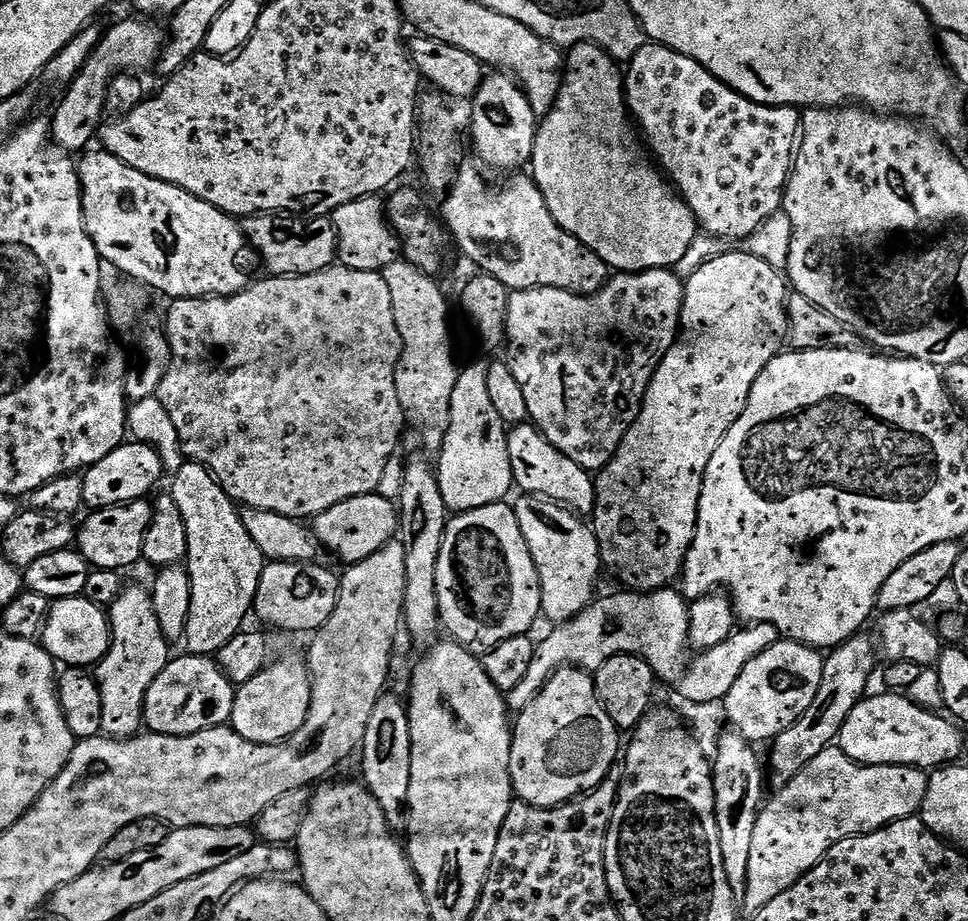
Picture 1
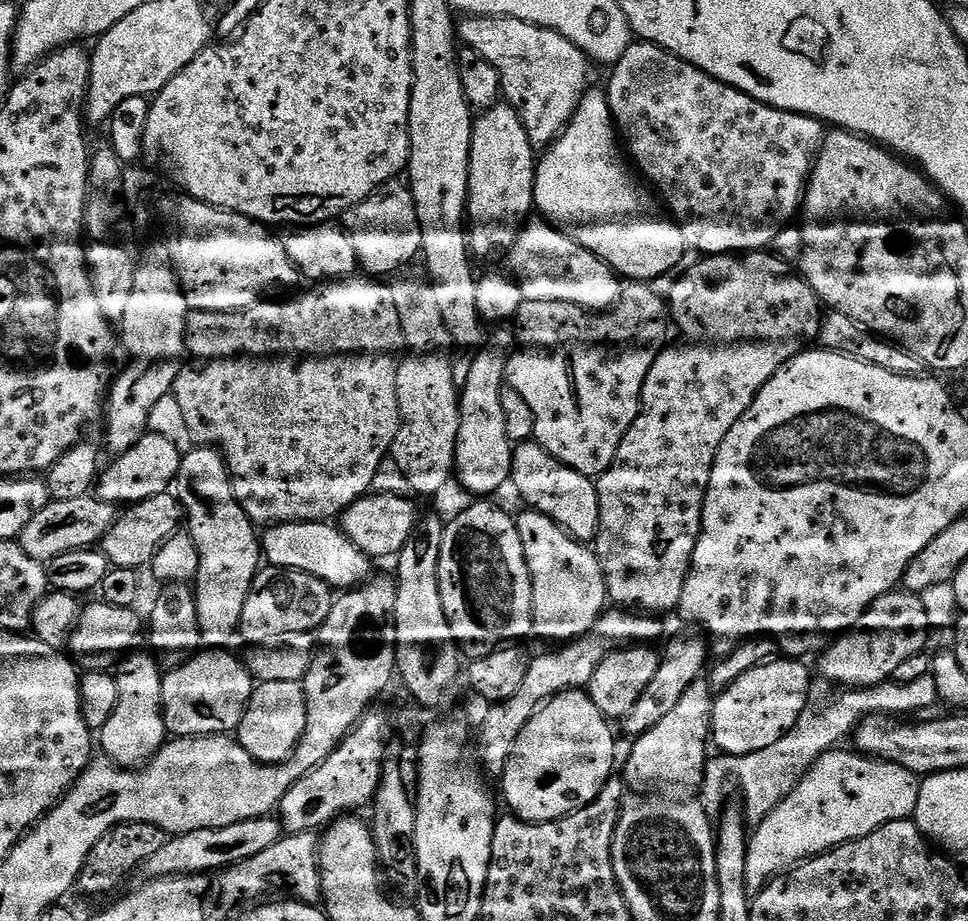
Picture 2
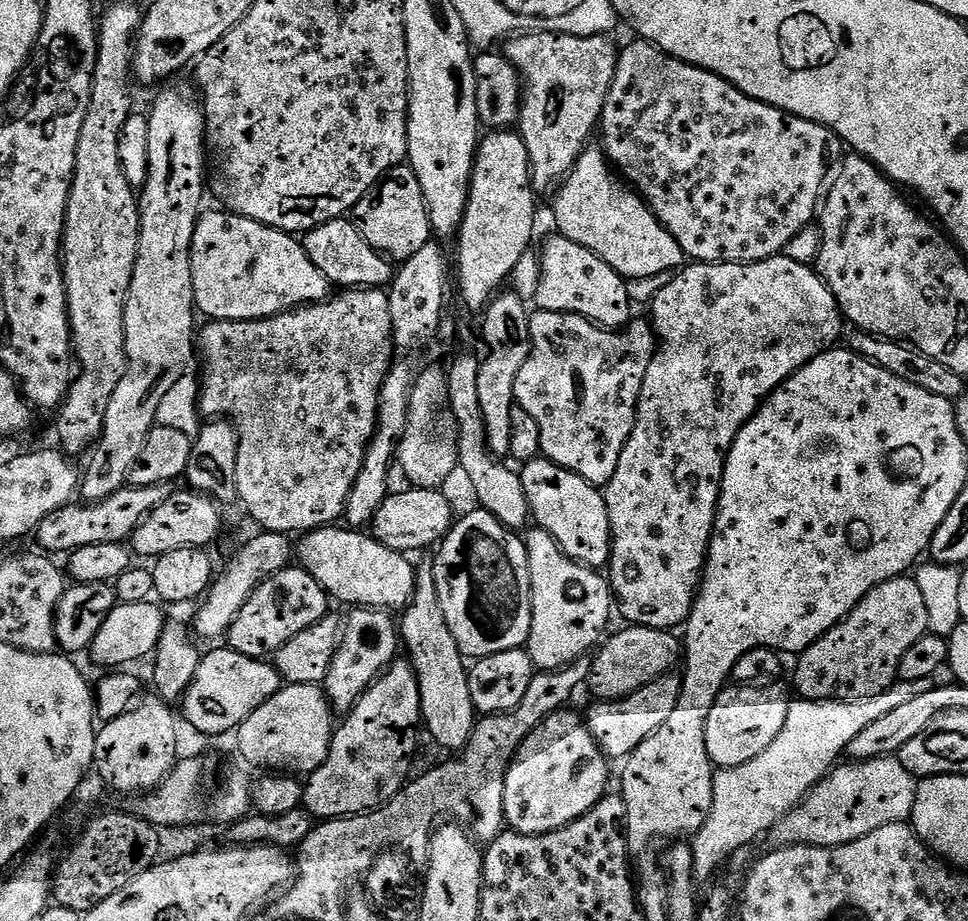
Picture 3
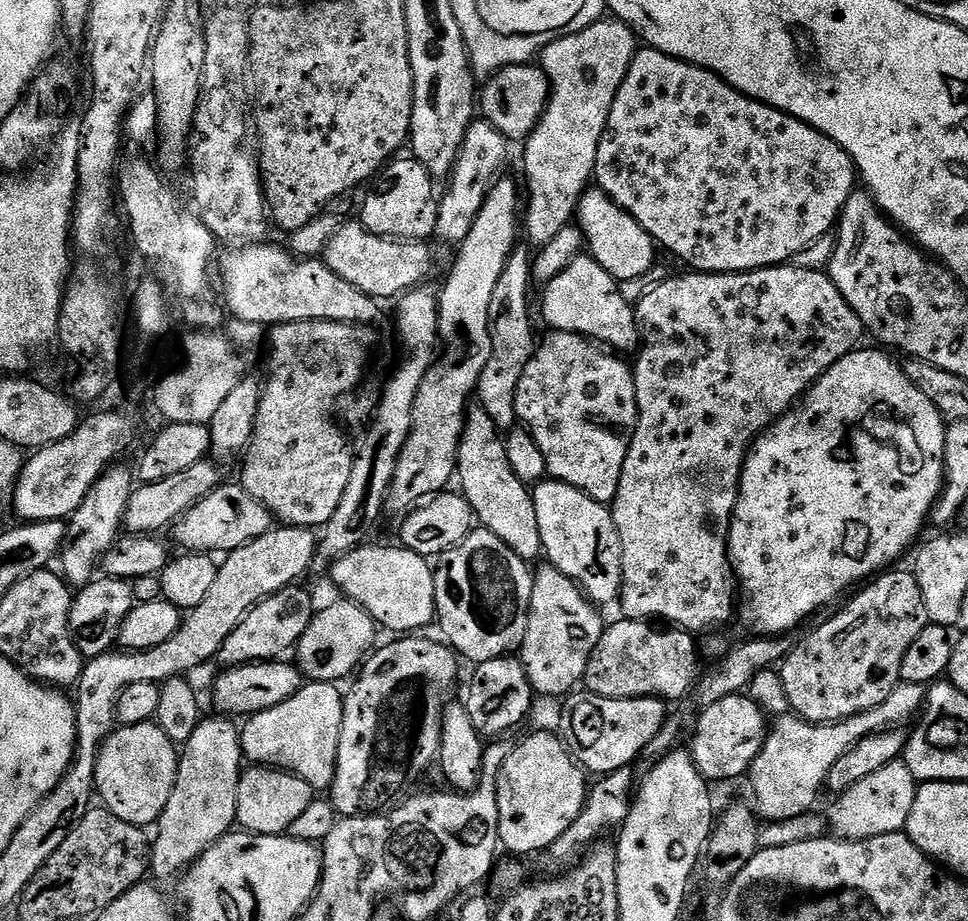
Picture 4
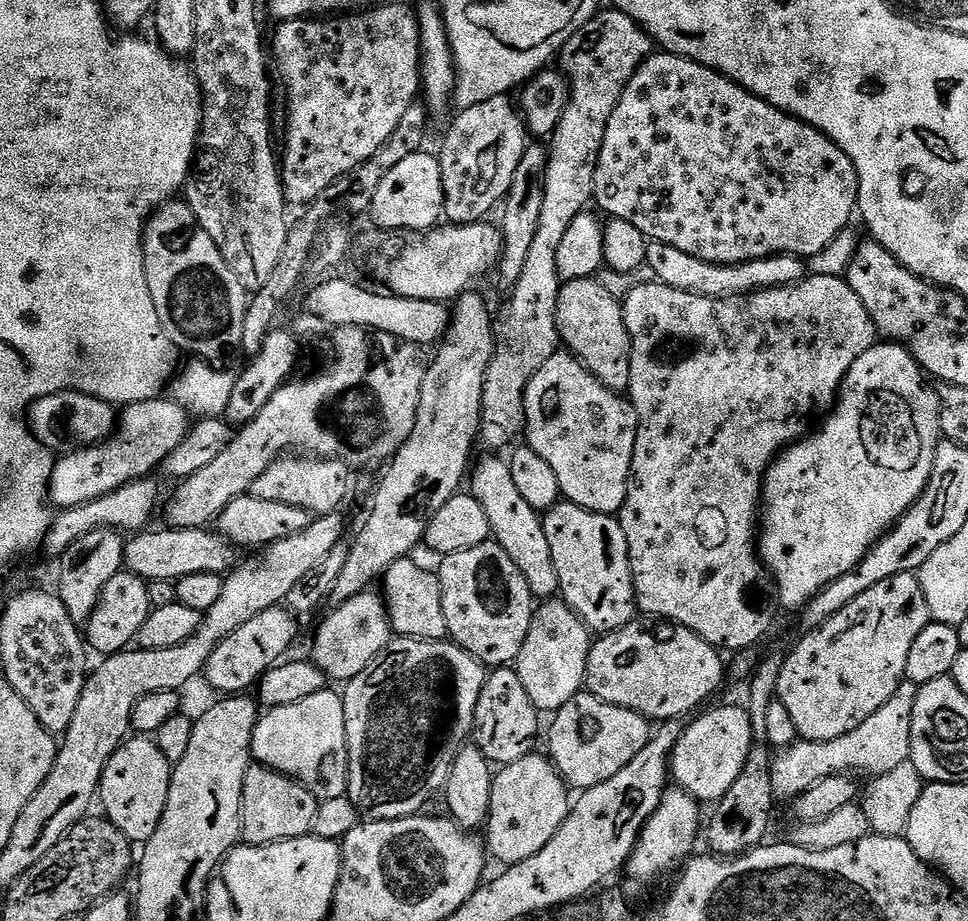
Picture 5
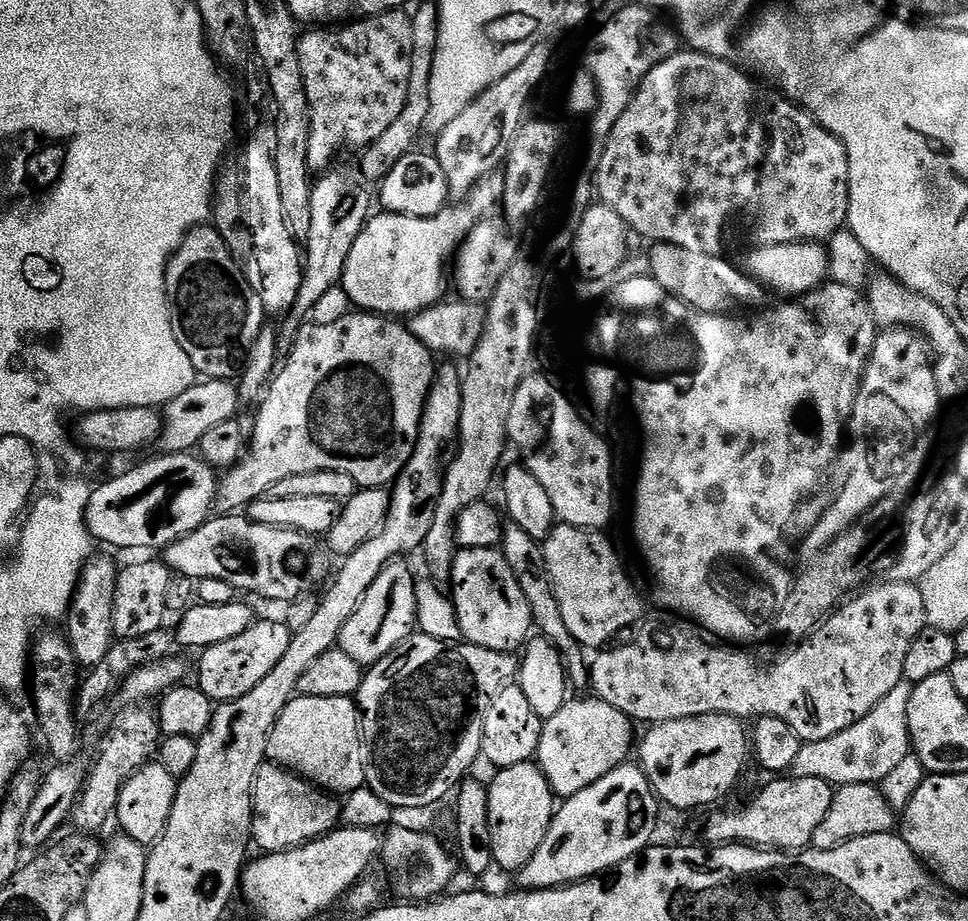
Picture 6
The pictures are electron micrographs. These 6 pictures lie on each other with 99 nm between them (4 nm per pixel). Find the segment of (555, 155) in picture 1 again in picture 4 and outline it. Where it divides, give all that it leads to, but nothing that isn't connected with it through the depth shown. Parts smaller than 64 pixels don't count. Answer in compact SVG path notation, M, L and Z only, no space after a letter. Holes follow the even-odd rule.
M602 191L585 192L578 209L578 227L584 234L587 251L599 262L602 270L606 270L618 282L646 275L657 263L656 241L650 238L650 234L646 234L646 230L642 230L642 226L638 226L629 212L618 207Z

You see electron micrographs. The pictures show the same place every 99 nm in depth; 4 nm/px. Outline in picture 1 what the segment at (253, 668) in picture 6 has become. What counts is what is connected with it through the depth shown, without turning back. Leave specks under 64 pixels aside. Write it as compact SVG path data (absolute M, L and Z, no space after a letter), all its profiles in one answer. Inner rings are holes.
M273 560L265 563L264 573L258 582L258 594L254 605L254 616L272 628L281 628L284 632L308 632L314 634L334 614L334 606L340 593L340 576L330 569L323 568L320 562L303 560Z

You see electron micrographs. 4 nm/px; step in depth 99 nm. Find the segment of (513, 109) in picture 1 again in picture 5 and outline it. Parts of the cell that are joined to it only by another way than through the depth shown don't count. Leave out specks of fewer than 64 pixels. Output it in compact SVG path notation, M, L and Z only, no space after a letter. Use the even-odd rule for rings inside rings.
M476 290L465 292L455 301L450 312L448 331L444 333L444 339L436 350L436 357L430 360L424 374L414 430L383 469L384 477L381 478L376 497L372 500L368 521L348 544L346 566L342 566L342 574L338 574L338 580L332 587L330 600L333 605L344 604L350 598L369 591L373 587L372 583L375 580L377 583L388 568L394 566L394 562L411 557L412 551L421 547L434 513L442 510L442 506L446 506L446 502L450 502L450 498L461 491L460 483L463 480L465 483L469 475L470 461L473 459L472 447L477 447L480 435L482 386L486 382L486 370L490 366L492 355L496 352L494 316L493 313L488 313L483 298Z

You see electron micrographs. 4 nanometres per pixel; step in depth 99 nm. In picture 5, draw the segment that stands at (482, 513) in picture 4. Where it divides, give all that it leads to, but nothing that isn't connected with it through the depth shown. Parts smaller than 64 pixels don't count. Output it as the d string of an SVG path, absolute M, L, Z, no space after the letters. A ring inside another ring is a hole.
M484 455L488 456L482 457L480 461L477 459L471 469L470 494L478 502L478 506L482 506L482 511L486 514L487 521L490 522L491 539L498 546L502 546L506 554L510 554L510 562L514 562L514 566L518 566L518 571L522 573L522 578L526 578L526 586L530 586L533 597L540 602L551 600L559 593L560 583L558 570L554 570L554 558L550 554L550 542L546 542L546 530L541 513L534 506L530 506L530 502L526 502L522 494L518 494L518 486L514 486L514 474L510 474L510 466L503 459L499 460L496 457L499 455Z

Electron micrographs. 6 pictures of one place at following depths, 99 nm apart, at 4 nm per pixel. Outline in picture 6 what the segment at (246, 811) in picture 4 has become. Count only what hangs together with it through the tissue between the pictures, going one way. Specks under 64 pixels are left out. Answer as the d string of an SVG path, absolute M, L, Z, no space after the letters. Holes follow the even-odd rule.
M272 762L260 765L256 776L252 780L252 831L250 840L253 845L260 847L261 853L285 852L291 848L297 848L308 844L312 840L318 840L326 833L337 827L340 819L340 804L329 793L311 785L307 780L277 766Z

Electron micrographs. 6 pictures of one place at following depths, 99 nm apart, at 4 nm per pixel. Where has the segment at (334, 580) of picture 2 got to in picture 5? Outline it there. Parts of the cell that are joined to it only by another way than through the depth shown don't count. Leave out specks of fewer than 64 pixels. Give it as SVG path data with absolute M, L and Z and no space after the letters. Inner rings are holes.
M405 558L394 562L382 577L382 595L384 607L388 610L388 622L391 631L400 638L413 640L444 640L448 636L446 614L442 614L442 594L440 593L440 577L435 571L427 572L420 564L415 564L415 559Z

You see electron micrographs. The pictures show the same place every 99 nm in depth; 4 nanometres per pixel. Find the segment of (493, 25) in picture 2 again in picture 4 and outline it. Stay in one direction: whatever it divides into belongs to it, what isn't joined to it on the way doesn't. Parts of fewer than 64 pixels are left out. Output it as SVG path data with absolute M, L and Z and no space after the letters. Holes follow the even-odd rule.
M615 18L596 20L573 36L549 40L538 57L552 87L552 97L540 125L523 141L526 188L526 219L522 228L536 246L543 246L558 230L573 223L580 200L589 191L596 171L598 142L608 125L618 90L638 51L638 37Z

